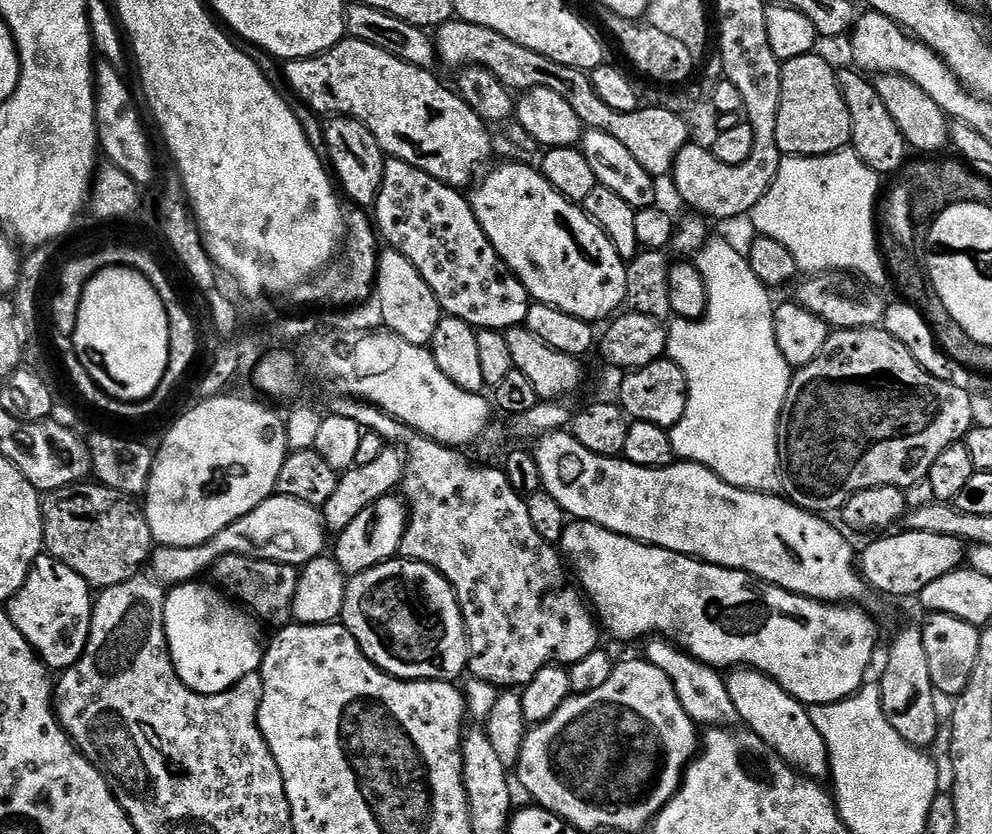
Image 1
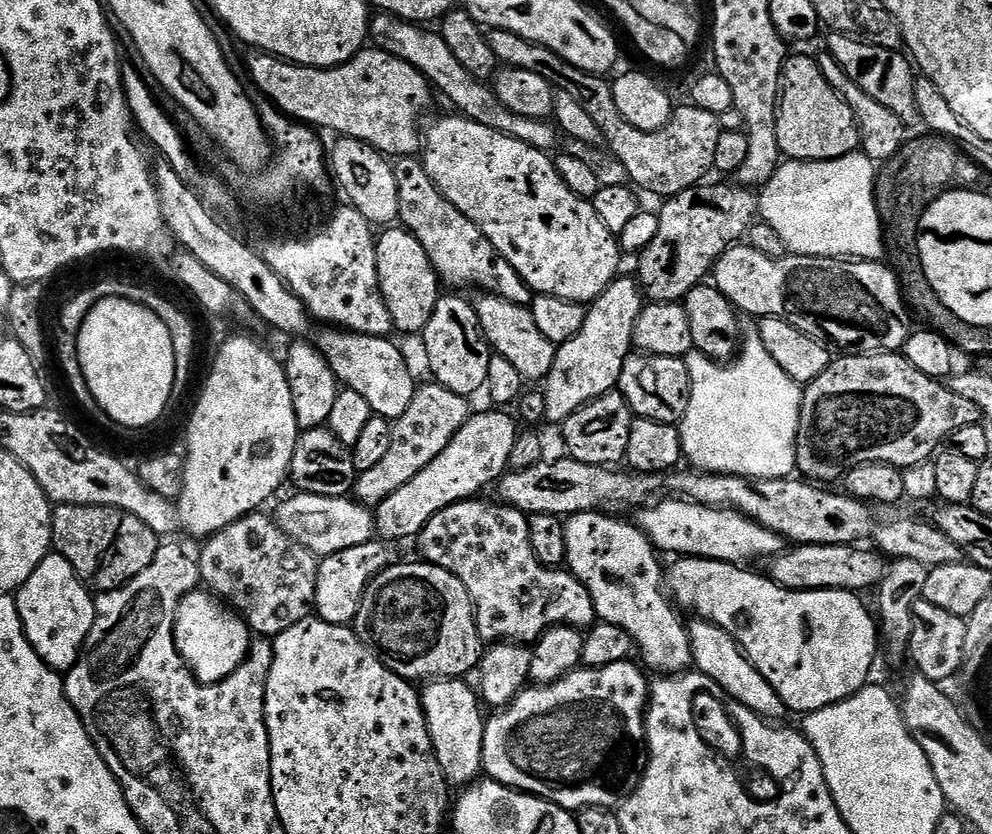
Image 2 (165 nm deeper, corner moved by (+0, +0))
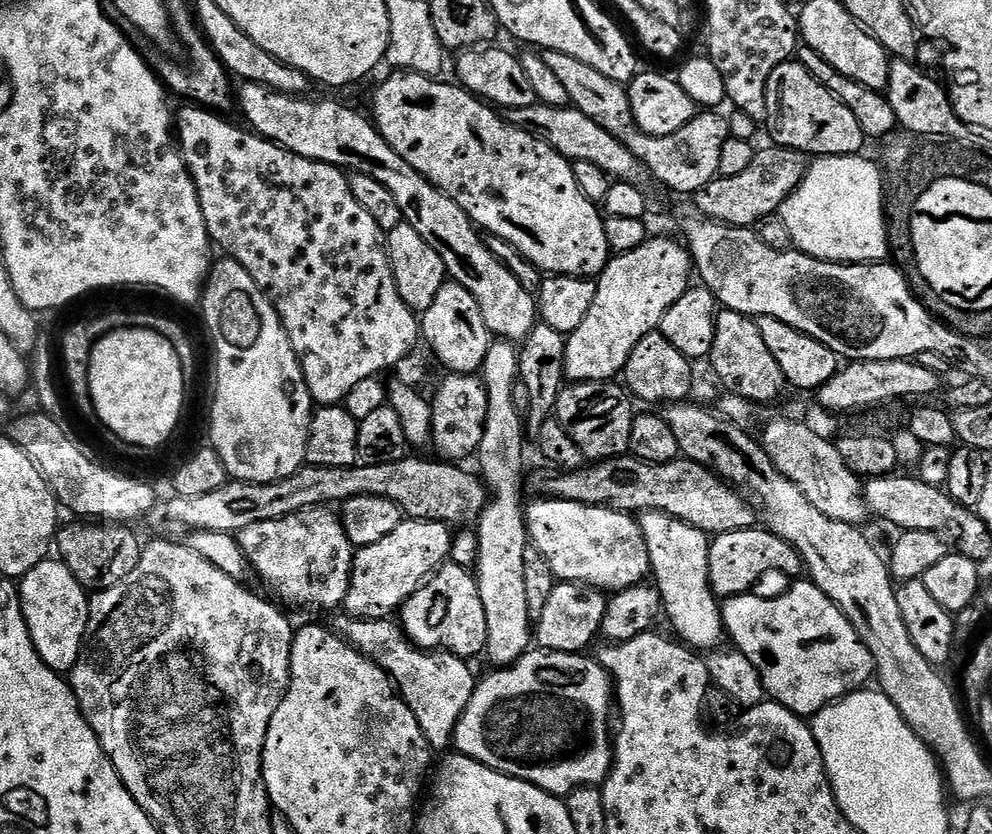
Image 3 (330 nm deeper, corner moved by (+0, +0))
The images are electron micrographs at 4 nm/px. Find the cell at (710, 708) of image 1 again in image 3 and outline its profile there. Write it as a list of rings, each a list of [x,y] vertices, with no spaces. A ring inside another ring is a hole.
[[[536,498],[533,501],[526,508],[528,538],[531,547],[538,549],[542,558],[550,562],[550,570],[554,570],[557,581],[588,584],[605,594],[615,594],[649,579],[652,570],[650,554],[646,550],[646,538],[642,538],[642,530],[635,515],[616,512],[599,504],[579,504],[551,498]]]

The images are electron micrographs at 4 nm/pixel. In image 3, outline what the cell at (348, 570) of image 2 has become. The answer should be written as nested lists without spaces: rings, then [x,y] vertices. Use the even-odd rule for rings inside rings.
[[[401,519],[394,534],[359,549],[352,558],[350,590],[342,605],[353,620],[387,620],[451,557],[451,527],[437,520]]]

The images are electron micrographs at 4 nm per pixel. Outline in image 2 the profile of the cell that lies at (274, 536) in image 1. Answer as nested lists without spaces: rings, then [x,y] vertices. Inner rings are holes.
[[[295,493],[277,508],[274,519],[287,536],[306,546],[320,558],[338,550],[350,550],[350,546],[362,546],[374,536],[373,513],[355,499],[343,496]]]

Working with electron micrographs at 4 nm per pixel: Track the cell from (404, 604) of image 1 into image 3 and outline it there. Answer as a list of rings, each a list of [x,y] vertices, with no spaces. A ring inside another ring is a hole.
[[[451,562],[437,568],[423,586],[405,604],[400,605],[398,623],[409,640],[425,652],[449,652],[455,656],[469,657],[479,656],[486,649],[486,610],[482,610],[476,577],[469,569]]]

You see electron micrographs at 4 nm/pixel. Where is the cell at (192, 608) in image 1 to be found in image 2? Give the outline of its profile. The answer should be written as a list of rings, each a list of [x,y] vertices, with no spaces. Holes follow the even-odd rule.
[[[197,590],[181,598],[176,615],[176,649],[201,684],[216,684],[234,674],[248,656],[253,639],[248,621],[213,593]]]

